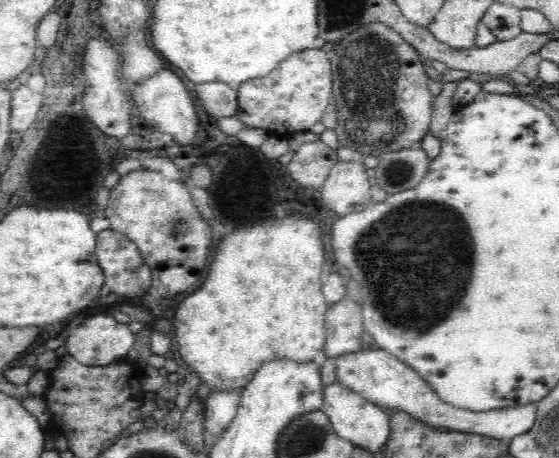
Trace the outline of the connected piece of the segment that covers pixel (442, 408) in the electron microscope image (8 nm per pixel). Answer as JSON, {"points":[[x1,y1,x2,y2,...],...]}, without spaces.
{"points":[[363,347,352,354,342,354,334,358,334,365,337,381,362,398,390,410,404,411,435,429,457,430,509,441,519,434,527,433,537,417,534,403,480,412,456,408,440,399,434,389,430,389,430,385,410,366,400,361,400,358,382,349]]}

